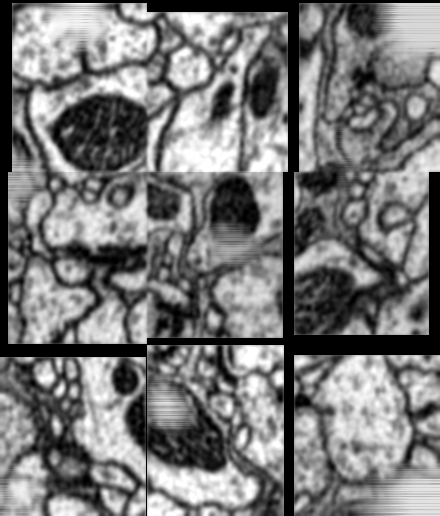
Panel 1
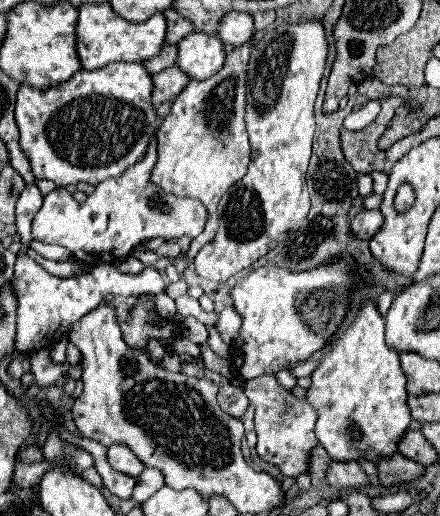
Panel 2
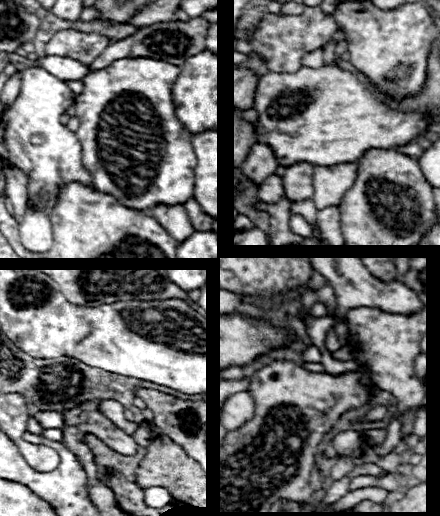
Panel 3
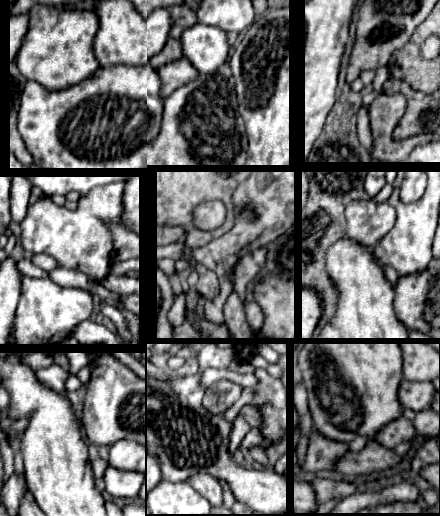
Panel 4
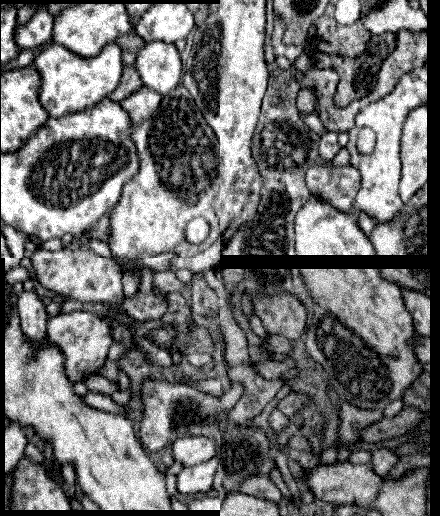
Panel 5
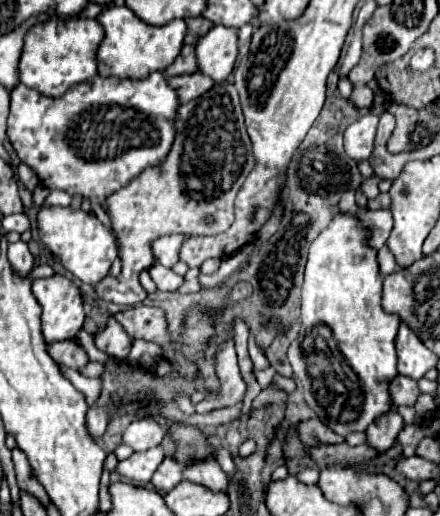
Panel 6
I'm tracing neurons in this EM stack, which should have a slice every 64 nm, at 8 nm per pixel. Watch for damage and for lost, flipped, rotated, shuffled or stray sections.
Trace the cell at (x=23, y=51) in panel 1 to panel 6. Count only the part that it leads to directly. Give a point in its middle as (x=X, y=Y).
(x=61, y=53)

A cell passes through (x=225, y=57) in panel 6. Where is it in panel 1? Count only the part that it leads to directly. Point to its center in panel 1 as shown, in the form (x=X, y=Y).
(x=187, y=68)

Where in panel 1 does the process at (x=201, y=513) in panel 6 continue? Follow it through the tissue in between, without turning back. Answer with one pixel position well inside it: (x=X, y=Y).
(x=155, y=509)

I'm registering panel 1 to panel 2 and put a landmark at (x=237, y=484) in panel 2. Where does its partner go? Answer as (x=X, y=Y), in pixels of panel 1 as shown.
(x=227, y=484)

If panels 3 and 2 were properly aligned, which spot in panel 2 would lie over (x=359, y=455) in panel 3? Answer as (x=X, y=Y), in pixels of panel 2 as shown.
(x=167, y=328)

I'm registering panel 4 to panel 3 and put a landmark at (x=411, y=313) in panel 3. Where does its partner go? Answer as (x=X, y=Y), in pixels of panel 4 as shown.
(x=14, y=287)

